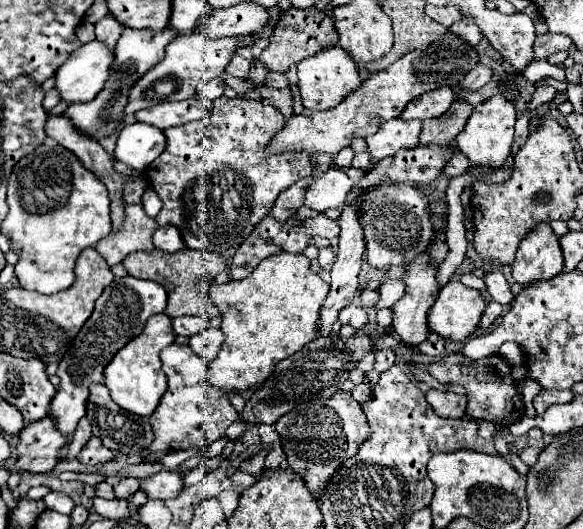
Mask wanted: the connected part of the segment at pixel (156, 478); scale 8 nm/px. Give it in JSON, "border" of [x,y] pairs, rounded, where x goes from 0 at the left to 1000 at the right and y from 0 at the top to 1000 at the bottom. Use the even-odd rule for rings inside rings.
{"border":[[[273,890],[252,902],[242,917],[252,940],[262,940],[262,943],[304,940],[314,928],[314,921],[317,921],[317,905],[310,894],[300,894],[300,890]]]}

